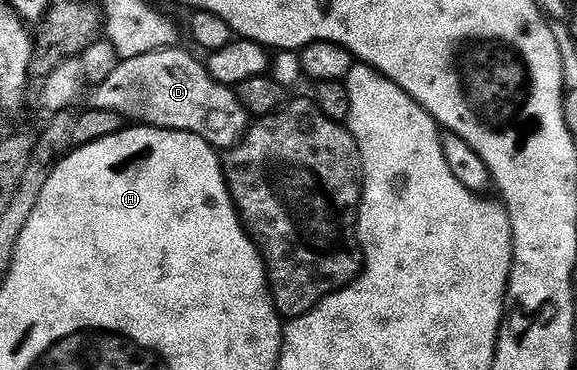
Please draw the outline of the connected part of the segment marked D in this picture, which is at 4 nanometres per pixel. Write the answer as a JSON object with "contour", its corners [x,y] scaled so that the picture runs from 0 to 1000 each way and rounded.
{"contour":[[[308,124],[288,127],[284,138],[251,143],[251,154],[211,162],[203,195],[206,214],[206,281],[203,297],[215,324],[250,343],[270,343],[281,354],[326,354],[364,397],[399,403],[419,381],[432,341],[428,297],[407,259],[402,238],[380,227],[359,192],[357,168],[336,159],[324,138],[310,138]]]}

